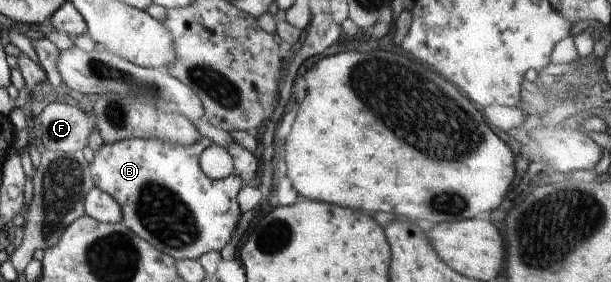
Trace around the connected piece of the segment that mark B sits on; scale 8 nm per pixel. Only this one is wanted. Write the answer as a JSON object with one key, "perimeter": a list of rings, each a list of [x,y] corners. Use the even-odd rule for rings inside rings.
{"perimeter":[[[203,135],[197,144],[187,148],[163,140],[140,138],[113,142],[113,144],[104,142],[103,146],[93,154],[93,161],[89,165],[94,186],[115,198],[115,202],[121,206],[125,226],[139,238],[175,260],[198,260],[203,253],[220,251],[231,240],[235,224],[240,221],[240,215],[243,214],[237,204],[237,194],[244,185],[243,180],[235,174],[211,180],[205,176],[205,172],[199,166],[201,153],[213,143]]]}

